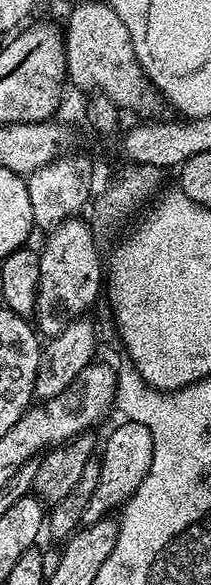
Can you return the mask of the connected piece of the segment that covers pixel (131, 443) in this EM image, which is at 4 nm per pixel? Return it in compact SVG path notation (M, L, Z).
M126 420L120 421L120 423L120 426L108 436L107 443L104 446L102 443L101 457L98 459L100 480L93 491L88 507L85 508L84 523L96 522L108 517L112 512L118 511L135 495L153 464L153 436L149 432L149 428L145 428L145 424Z

